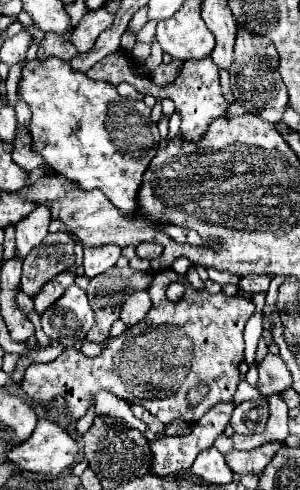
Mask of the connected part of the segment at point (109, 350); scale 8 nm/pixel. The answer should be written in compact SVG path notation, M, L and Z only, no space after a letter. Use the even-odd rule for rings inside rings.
M171 268L159 270L147 292L153 300L149 314L121 336L107 338L99 356L87 358L75 348L65 348L53 362L31 364L21 390L31 396L35 404L49 404L55 396L63 396L75 420L87 414L91 406L89 398L99 390L107 390L129 404L147 406L163 424L177 418L197 422L215 404L233 402L239 384L239 362L243 360L243 328L253 316L255 304L247 298L227 296L223 292L209 294L207 290L195 290L185 276L177 276ZM175 280L185 284L185 296L177 304L165 296L167 286ZM201 380L211 386L209 398L197 408L189 408L187 390Z

